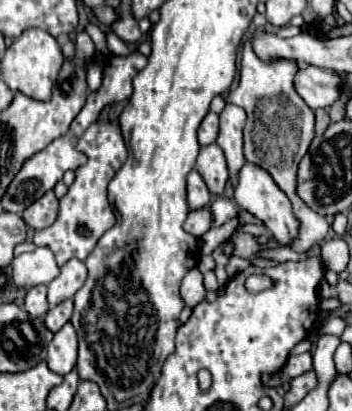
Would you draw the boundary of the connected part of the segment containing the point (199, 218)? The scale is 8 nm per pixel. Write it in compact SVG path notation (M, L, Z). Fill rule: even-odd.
M208 209L190 211L188 219L184 221L184 229L194 237L202 237L210 227L212 227L212 213Z

